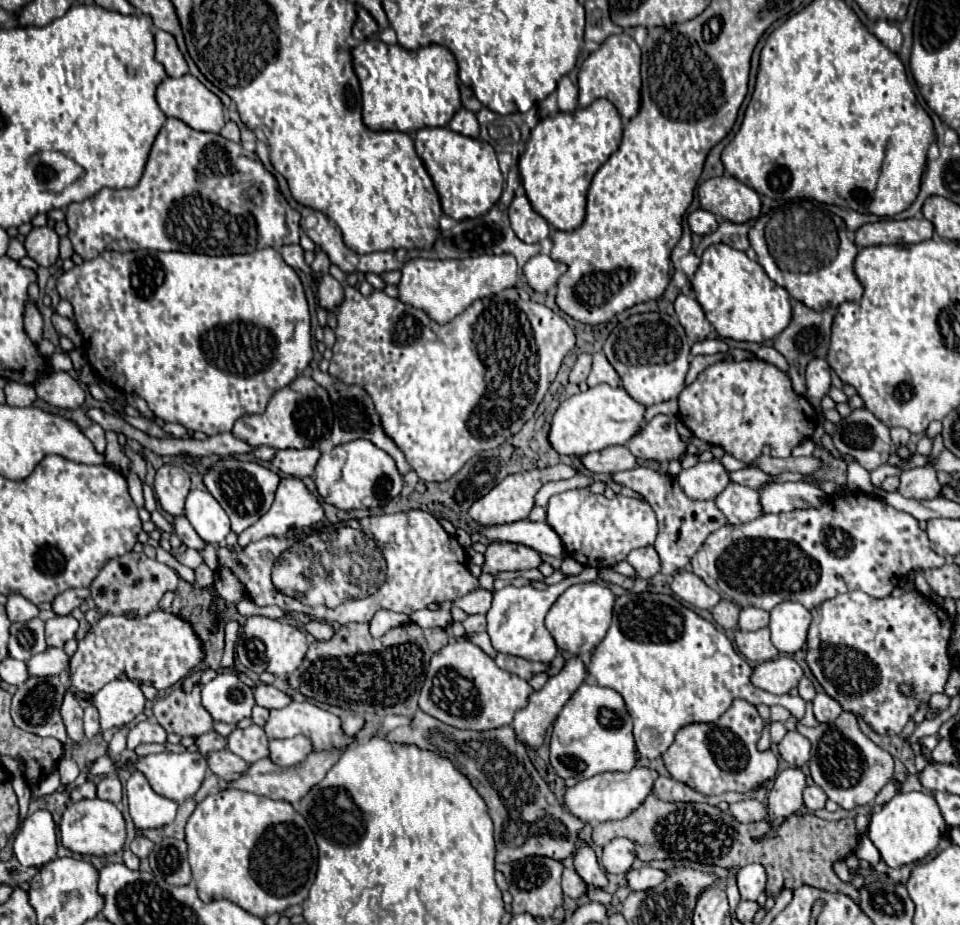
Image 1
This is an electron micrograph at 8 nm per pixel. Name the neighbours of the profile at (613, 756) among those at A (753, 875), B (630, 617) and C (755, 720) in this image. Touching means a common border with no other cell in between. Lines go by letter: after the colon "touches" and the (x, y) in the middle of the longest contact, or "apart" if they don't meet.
A: apart
B: touches (626, 709)
C: apart

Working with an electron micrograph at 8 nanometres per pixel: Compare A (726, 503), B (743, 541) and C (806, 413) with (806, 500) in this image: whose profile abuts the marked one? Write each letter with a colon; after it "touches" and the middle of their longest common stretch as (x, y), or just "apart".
A: touches (760, 502)
B: touches (797, 509)
C: apart

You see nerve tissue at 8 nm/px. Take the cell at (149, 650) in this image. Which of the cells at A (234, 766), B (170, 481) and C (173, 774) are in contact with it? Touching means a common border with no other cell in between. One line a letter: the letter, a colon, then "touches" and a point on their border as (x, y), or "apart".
A: apart
B: apart
C: apart

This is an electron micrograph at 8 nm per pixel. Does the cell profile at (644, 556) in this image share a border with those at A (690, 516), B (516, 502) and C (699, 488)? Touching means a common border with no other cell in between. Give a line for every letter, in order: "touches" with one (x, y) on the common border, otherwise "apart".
A: touches (658, 557)
B: apart
C: apart

